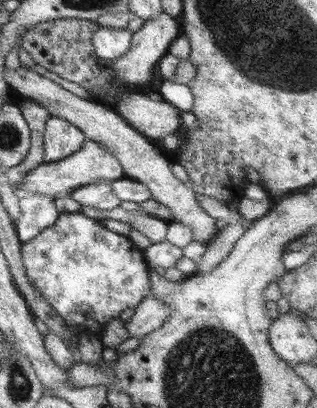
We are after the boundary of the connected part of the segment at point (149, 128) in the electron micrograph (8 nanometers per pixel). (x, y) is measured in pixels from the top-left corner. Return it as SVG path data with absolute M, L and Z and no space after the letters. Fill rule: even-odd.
M129 90L111 107L147 139L161 139L184 130L181 119L183 110L177 110L163 99L152 100L145 92Z

